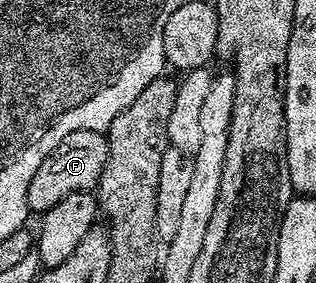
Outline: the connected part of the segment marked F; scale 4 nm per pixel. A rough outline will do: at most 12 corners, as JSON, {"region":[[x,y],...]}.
{"region":[[100,131],[68,135],[39,165],[30,212],[92,192],[107,165]]}

